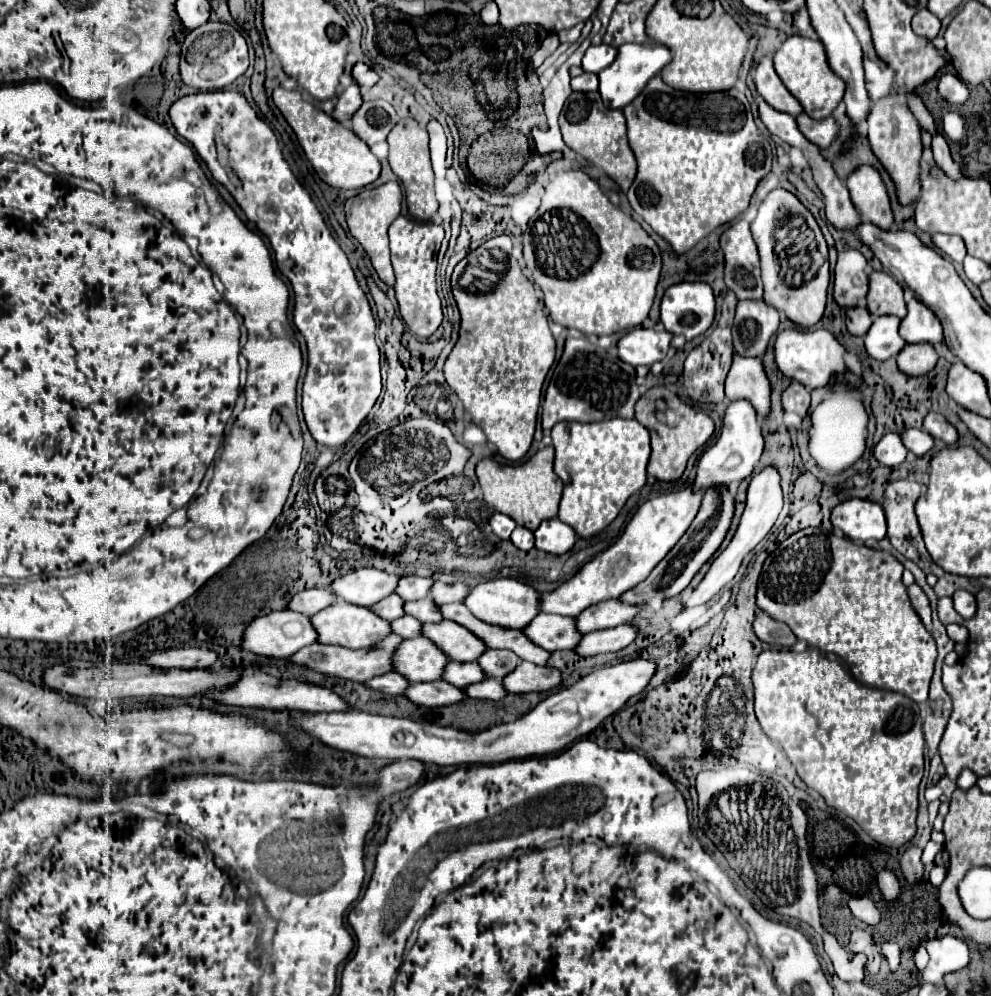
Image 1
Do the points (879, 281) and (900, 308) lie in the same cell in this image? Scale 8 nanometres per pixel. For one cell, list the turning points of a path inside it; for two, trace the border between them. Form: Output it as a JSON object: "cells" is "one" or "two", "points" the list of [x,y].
{"cells":"one","points":[[895,291]]}

